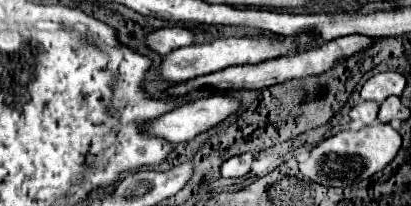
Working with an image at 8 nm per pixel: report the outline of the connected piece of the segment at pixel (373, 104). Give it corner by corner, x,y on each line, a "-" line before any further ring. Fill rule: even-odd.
361,101
357,103
351,111
349,111
349,117
355,121
363,121
365,125
371,125
377,121
377,111
379,111
379,103
377,101

